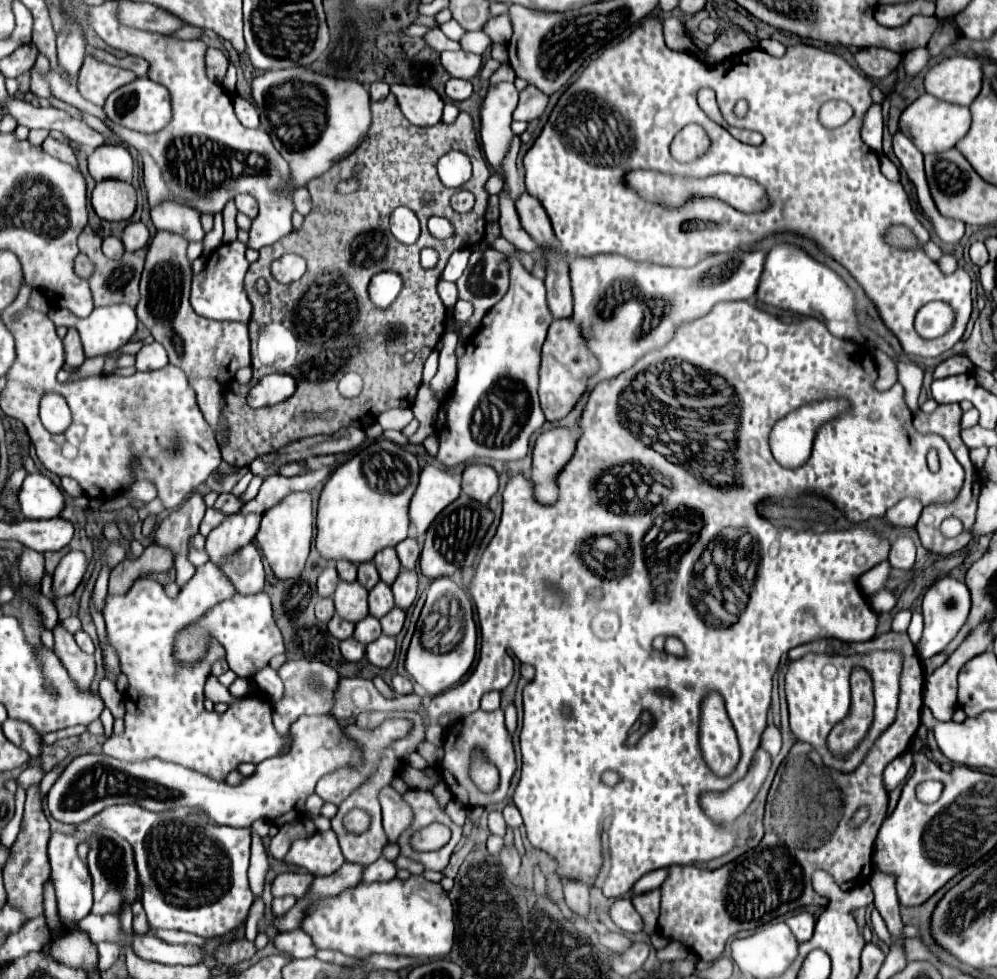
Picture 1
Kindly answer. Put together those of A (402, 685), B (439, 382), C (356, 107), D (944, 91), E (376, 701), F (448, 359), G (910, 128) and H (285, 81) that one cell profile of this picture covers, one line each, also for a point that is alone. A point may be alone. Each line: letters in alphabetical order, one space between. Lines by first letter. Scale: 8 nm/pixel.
A
B F
C H
D
E
G

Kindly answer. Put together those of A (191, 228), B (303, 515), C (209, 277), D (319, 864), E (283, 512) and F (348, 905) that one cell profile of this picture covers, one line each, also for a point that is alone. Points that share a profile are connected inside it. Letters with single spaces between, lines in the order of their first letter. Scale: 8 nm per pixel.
A
B E
C
D
F

